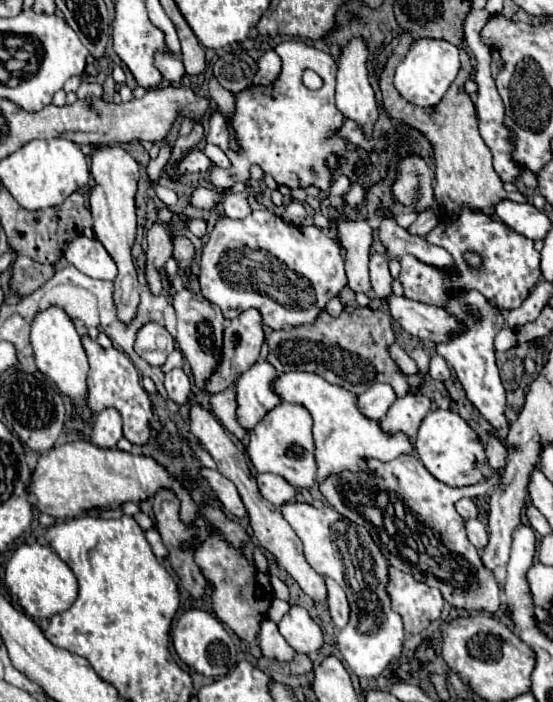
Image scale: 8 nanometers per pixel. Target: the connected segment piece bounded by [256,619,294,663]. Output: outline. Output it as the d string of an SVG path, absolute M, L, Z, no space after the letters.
M264 619L256 643L258 643L264 657L278 659L282 663L288 663L294 657L294 649L286 643L286 639L280 635L276 623L270 621L270 619Z

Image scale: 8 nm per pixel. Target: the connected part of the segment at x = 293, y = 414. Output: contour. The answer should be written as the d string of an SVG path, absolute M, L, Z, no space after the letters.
M282 401L266 413L266 417L250 431L248 457L258 473L276 473L284 477L296 489L312 487L316 481L314 441L312 441L312 419L306 407Z

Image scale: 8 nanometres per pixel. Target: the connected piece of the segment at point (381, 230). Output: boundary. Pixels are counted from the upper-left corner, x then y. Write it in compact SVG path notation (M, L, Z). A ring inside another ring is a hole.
M384 209L384 215L378 227L378 237L380 237L380 243L386 247L386 253L390 259L400 259L402 255L414 255L418 261L430 267L438 267L442 271L454 265L454 259L446 249L428 243L420 235L408 233L408 229L396 223L394 215L390 215L388 209Z

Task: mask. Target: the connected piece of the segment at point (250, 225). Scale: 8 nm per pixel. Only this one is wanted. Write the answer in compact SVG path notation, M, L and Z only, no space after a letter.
M268 209L252 211L246 219L240 219L240 221L230 219L230 217L218 217L218 219L216 219L216 225L214 225L212 233L208 235L208 241L206 241L206 245L204 245L202 259L200 259L200 271L202 271L202 273L200 273L198 283L200 283L202 295L204 295L210 303L218 305L218 307L222 309L222 313L224 313L226 319L234 319L234 317L238 317L242 311L246 311L246 309L250 309L250 307L256 307L256 309L262 313L264 325L270 327L270 329L292 329L292 327L298 327L300 323L314 323L316 317L318 317L318 313L320 313L322 307L326 305L326 301L332 299L332 297L336 297L336 295L340 293L340 289L346 285L342 249L340 249L340 245L338 245L336 241L328 239L328 237L326 237L318 227L314 227L314 225L312 225L312 227L288 227L278 215L274 215L274 213L268 211Z

